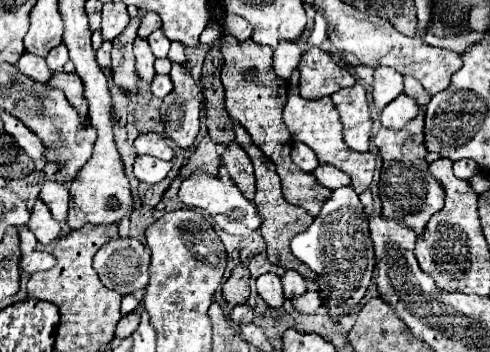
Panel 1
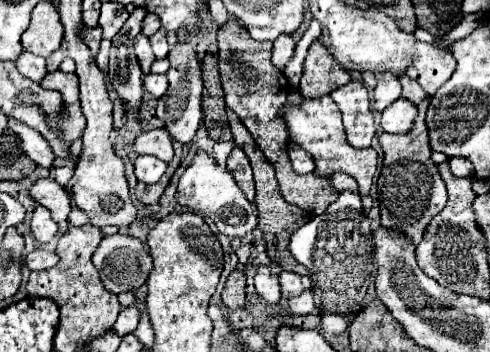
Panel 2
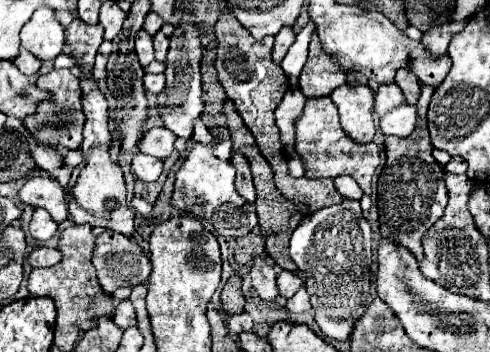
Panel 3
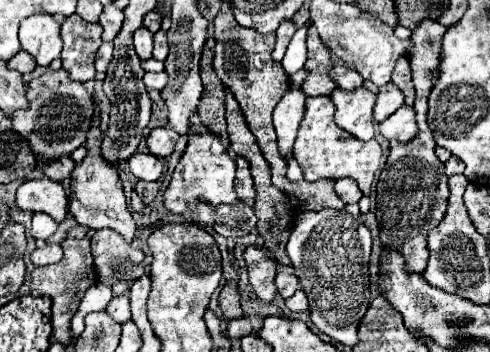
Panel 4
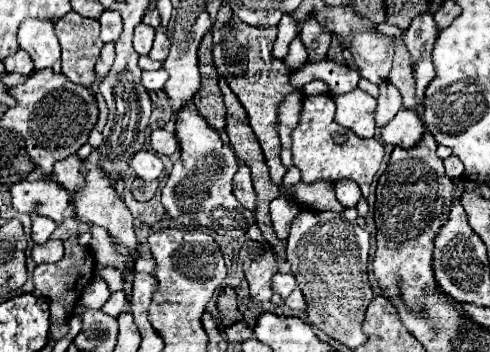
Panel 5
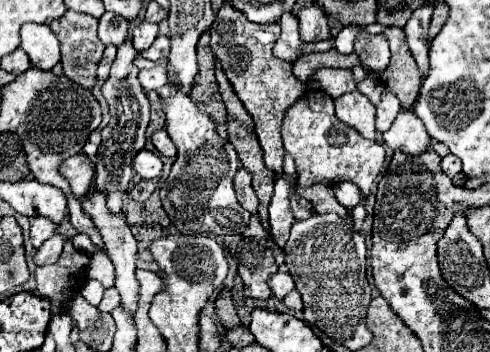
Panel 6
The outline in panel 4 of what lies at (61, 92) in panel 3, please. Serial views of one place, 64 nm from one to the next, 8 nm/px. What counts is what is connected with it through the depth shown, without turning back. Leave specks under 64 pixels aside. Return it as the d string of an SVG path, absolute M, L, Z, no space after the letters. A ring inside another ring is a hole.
M48 70L40 78L32 80L28 84L28 100L28 110L14 112L12 128L30 142L30 148L36 156L54 158L72 154L76 148L84 144L88 124L92 120L92 96L80 82L70 80L68 72Z

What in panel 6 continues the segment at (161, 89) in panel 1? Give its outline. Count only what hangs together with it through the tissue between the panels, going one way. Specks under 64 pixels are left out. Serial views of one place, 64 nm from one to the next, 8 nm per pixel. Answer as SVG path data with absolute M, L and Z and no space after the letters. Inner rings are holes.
M158 62L154 68L142 70L142 72L138 74L138 80L140 80L140 84L142 84L146 90L158 90L158 88L162 88L162 86L168 82L166 66L164 66L162 62Z

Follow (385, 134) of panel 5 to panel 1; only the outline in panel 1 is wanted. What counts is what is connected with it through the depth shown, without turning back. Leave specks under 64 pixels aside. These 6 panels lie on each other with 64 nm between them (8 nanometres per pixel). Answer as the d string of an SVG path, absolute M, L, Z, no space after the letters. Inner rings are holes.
M400 94L396 100L392 100L380 114L380 122L388 128L404 128L410 120L418 116L420 106L416 100L412 100L406 94Z

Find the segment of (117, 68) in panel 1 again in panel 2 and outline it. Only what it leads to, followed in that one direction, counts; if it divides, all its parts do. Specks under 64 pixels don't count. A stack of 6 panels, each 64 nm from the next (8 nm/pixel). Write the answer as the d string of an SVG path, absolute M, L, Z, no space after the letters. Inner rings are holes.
M136 8L126 20L126 28L122 28L122 32L112 38L108 66L108 76L114 90L124 100L124 104L134 110L134 114L138 114L142 104L142 70L134 54L134 36L140 34L144 16L146 12Z

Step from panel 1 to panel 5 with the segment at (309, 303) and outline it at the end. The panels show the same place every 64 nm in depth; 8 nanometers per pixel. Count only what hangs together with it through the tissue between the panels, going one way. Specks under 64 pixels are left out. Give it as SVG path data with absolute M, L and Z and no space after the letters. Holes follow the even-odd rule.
M296 288L286 300L286 306L288 308L292 308L292 310L304 310L306 308L306 300L304 300L304 296L302 296L302 292Z

